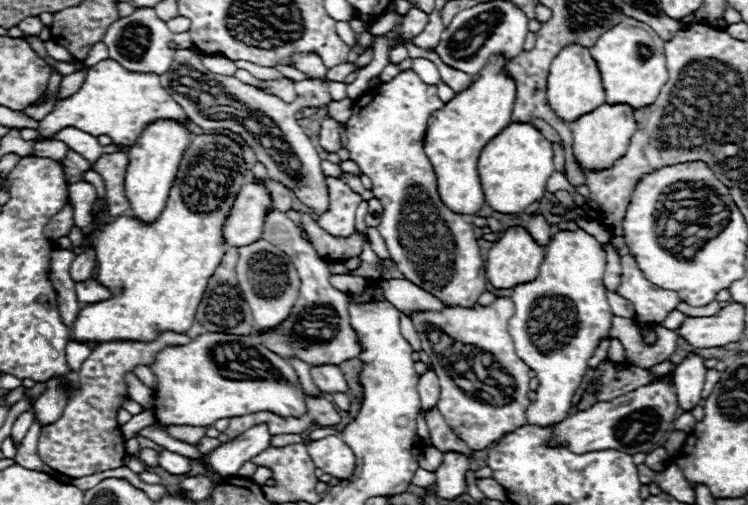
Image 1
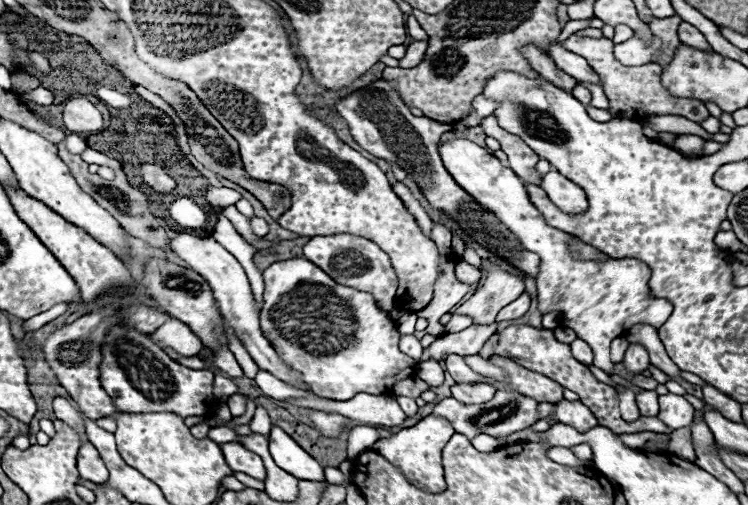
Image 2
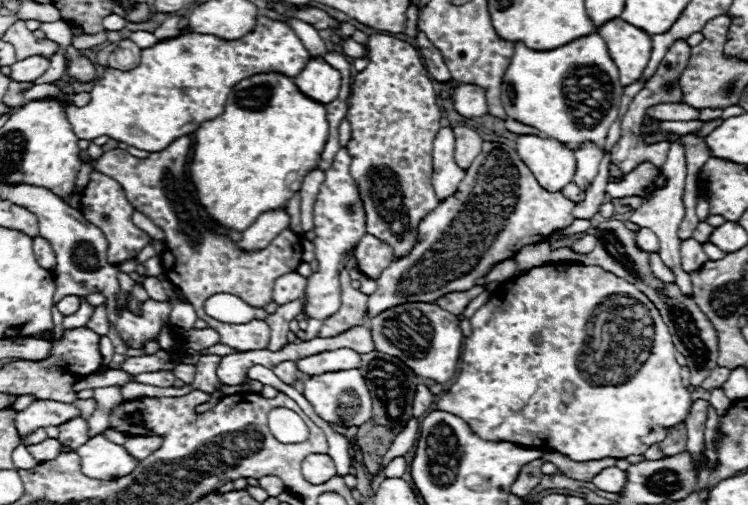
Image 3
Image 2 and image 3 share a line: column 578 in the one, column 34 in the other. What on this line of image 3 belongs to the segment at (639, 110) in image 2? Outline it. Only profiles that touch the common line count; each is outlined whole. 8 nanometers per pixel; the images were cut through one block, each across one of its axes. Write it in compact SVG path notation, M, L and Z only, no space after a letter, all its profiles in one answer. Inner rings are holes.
M18 20L14 26L8 28L8 32L2 36L2 40L10 42L16 50L16 58L22 60L22 58L28 58L28 56L34 56L34 54L42 54L44 58L50 58L56 50L58 50L58 44L54 44L52 40L46 40L46 38L36 38L24 24L24 20Z

